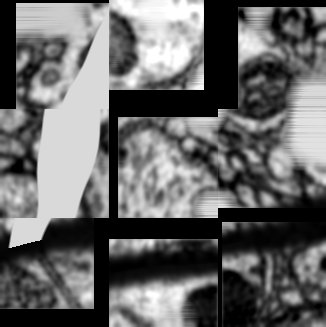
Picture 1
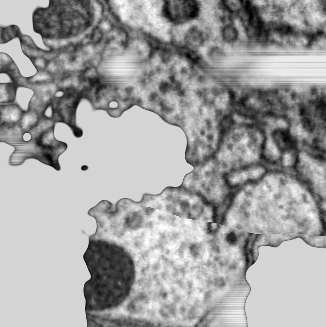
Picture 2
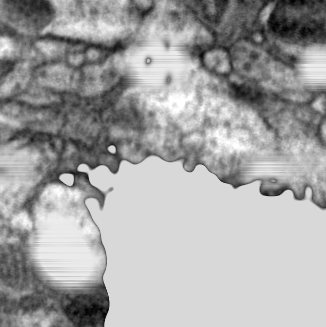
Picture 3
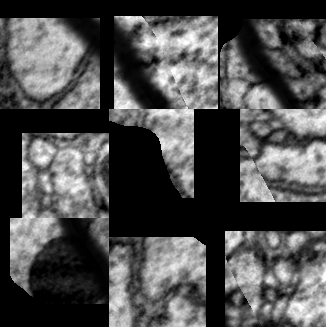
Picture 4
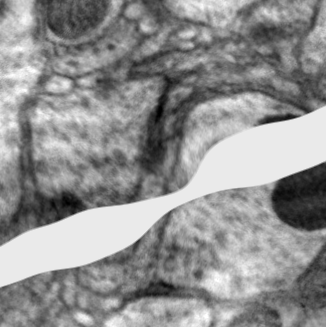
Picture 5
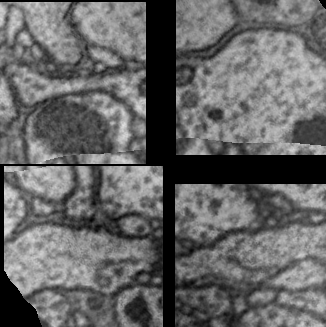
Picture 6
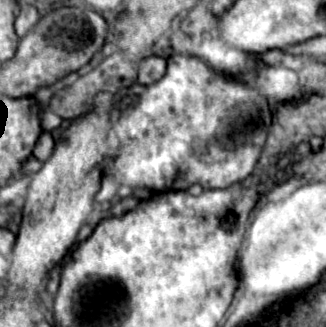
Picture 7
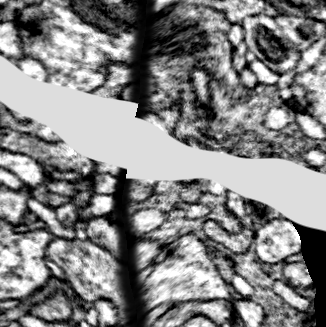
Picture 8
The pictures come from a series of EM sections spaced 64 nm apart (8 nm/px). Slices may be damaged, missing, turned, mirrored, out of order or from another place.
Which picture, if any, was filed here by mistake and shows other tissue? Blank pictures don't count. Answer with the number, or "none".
8

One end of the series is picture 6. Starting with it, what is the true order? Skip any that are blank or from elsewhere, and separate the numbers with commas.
6, 7, 3, 4, 5, 2, 1

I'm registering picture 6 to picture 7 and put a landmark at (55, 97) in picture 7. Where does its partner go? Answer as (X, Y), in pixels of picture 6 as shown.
(215, 313)

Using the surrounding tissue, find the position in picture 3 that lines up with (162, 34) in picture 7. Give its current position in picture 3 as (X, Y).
(204, 25)

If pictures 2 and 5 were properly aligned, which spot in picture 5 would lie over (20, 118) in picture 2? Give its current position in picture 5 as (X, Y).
(188, 39)

